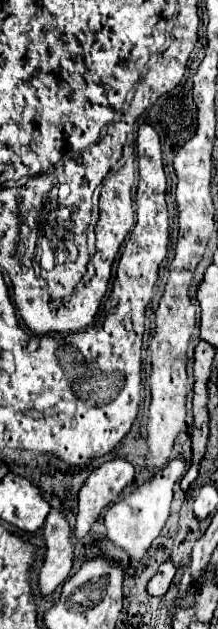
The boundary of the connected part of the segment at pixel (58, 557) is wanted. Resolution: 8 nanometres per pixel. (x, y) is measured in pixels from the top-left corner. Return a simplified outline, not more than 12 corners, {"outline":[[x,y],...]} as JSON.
{"outline":[[59,510],[43,524],[41,594],[63,584],[73,566],[73,530]]}

